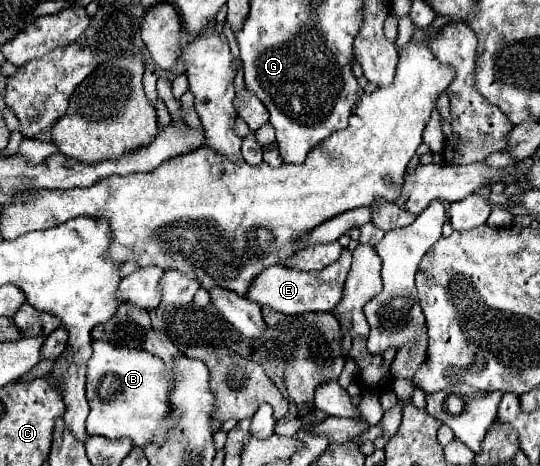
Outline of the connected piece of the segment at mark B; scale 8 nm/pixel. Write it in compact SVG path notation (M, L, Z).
M93 340L91 348L93 356L85 362L85 392L91 408L87 432L107 438L129 436L135 446L163 440L165 428L159 422L169 414L169 392L173 388L173 376L165 370L163 362L145 350L117 348L109 340Z

